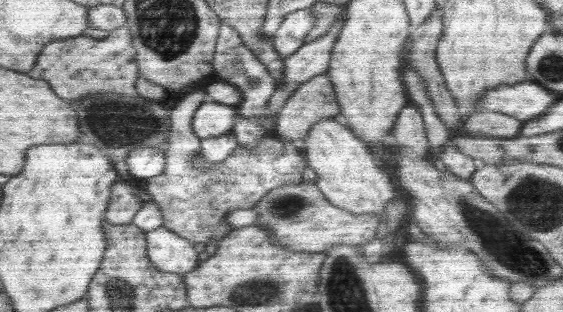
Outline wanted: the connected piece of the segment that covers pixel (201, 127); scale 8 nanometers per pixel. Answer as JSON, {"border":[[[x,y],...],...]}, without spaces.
{"border":[[[206,100],[195,111],[191,124],[193,134],[201,142],[205,138],[232,133],[239,118],[240,114],[235,106]]]}

